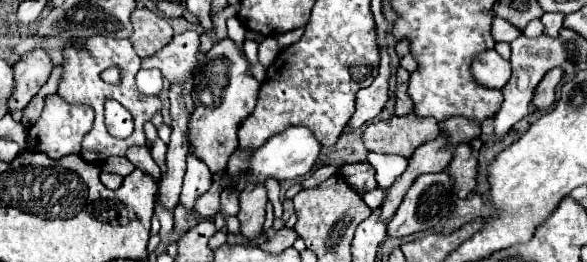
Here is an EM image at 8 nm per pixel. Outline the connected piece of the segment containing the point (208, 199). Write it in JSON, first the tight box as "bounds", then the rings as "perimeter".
{"bounds":[194,183,222,217],"perimeter":[[[212,183],[212,187],[210,187],[210,191],[206,191],[206,195],[200,195],[198,199],[196,199],[196,205],[194,205],[194,211],[196,213],[200,213],[200,215],[210,215],[210,217],[214,217],[216,213],[218,213],[218,207],[220,207],[220,193],[222,193],[222,187],[220,187],[220,183]]]}

